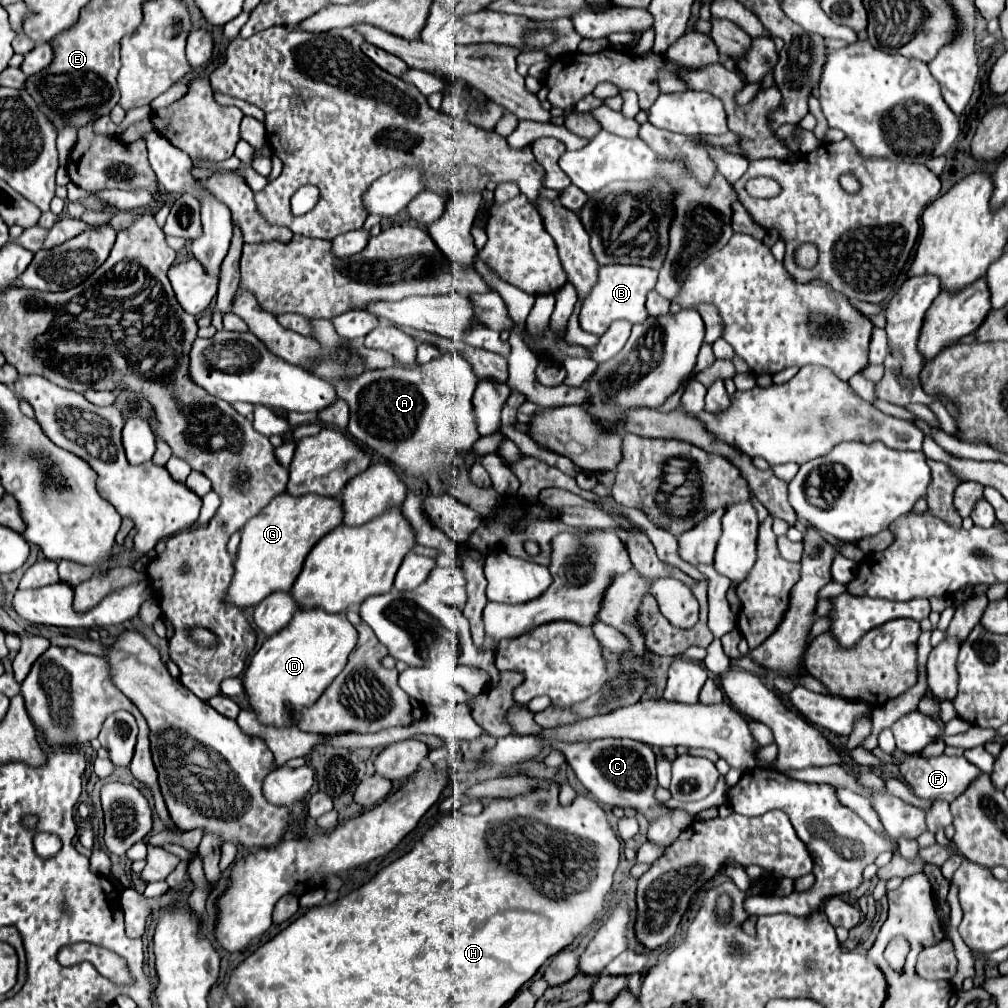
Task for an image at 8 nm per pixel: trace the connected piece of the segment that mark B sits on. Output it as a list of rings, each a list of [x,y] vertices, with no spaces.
[[[601,266],[599,268],[599,282],[593,286],[593,292],[581,306],[579,322],[581,328],[591,334],[603,334],[615,320],[627,320],[631,324],[641,322],[647,318],[645,310],[645,296],[649,290],[655,288],[657,270],[641,268],[641,266]]]

